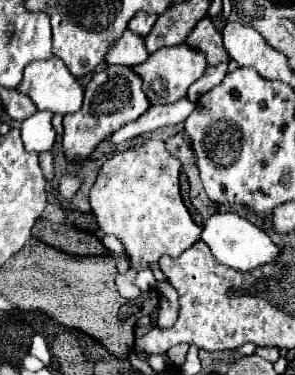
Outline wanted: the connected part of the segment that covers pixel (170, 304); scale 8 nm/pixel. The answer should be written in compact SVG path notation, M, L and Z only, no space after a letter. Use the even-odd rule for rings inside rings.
M168 280L162 286L156 286L156 290L160 294L160 314L156 324L162 328L170 328L178 318L178 292Z

